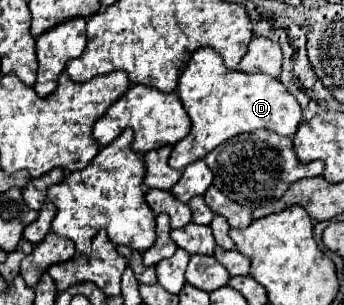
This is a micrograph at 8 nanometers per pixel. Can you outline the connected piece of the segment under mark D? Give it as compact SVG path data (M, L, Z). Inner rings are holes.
M198 49L184 73L180 75L178 89L186 113L192 119L190 133L178 141L170 155L170 167L184 169L186 165L204 159L214 147L226 139L250 133L258 129L270 129L278 135L294 135L302 121L302 111L298 101L288 93L288 89L274 77L264 73L242 73L230 71L222 57L214 49Z

